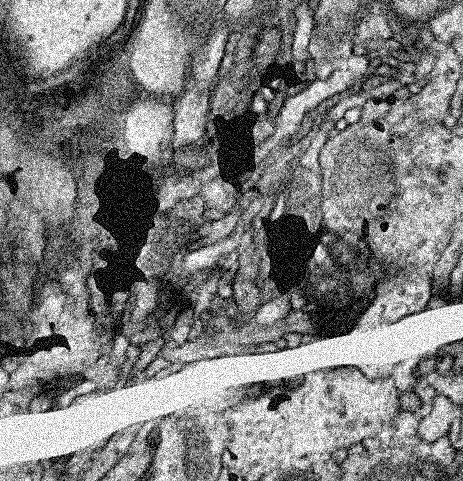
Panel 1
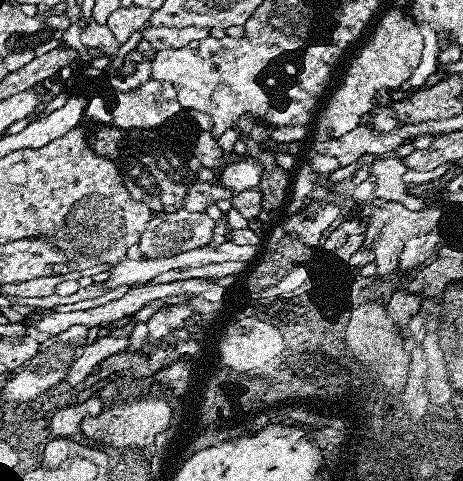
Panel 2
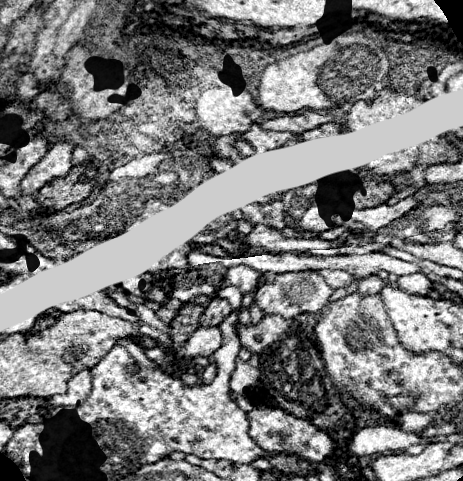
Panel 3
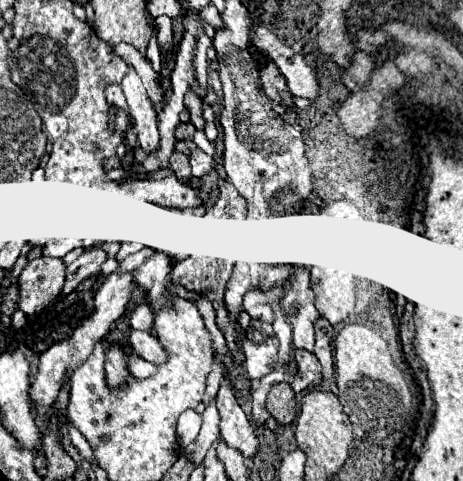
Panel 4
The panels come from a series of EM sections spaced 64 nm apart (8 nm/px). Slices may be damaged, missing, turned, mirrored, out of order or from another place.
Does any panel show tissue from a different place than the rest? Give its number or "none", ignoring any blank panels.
none

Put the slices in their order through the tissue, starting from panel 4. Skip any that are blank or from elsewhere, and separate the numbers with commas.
4, 3, 2, 1

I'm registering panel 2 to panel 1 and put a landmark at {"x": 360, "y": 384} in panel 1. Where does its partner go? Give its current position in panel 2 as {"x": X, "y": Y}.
{"x": 184, "y": 87}

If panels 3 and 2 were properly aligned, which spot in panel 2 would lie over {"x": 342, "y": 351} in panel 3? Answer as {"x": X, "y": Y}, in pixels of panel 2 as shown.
{"x": 111, "y": 198}

